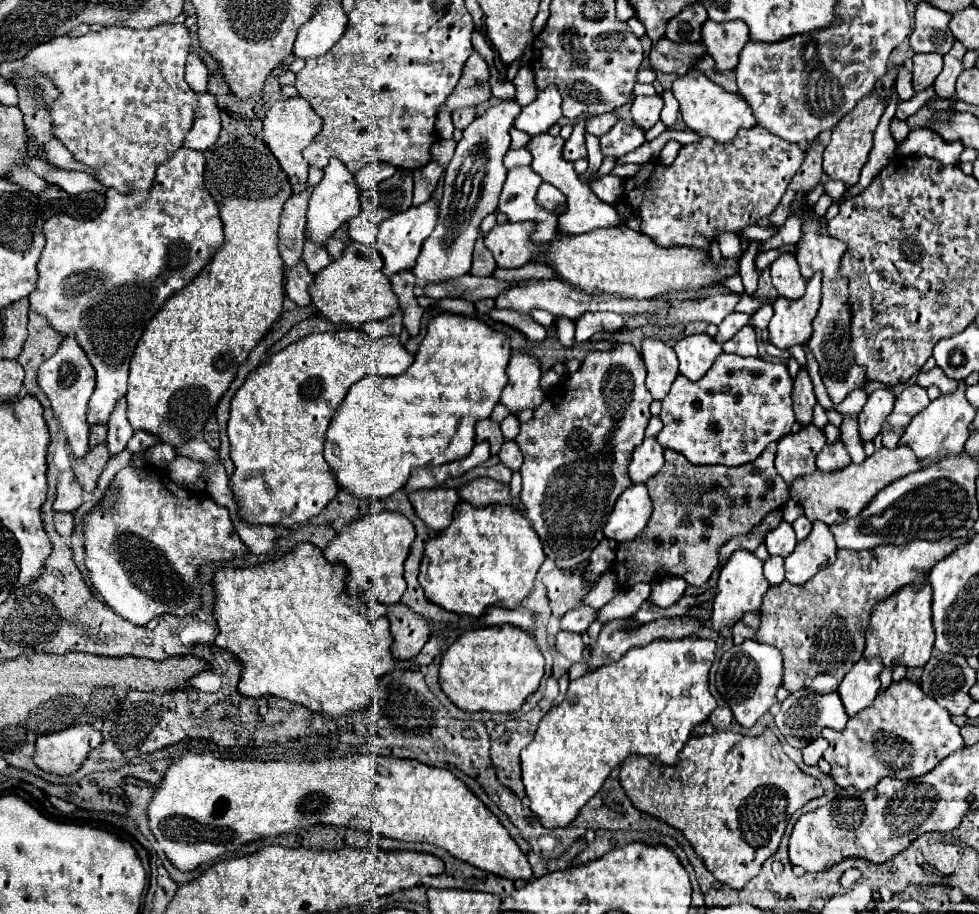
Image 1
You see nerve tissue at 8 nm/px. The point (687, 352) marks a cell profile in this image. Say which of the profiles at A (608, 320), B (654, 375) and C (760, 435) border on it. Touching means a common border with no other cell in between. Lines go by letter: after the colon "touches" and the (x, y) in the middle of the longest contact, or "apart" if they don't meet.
A: apart
B: touches (677, 359)
C: touches (704, 373)

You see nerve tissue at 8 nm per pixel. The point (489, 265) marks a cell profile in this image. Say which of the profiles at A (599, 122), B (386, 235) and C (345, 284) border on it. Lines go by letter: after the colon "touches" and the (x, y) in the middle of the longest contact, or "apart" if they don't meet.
A: apart
B: apart
C: apart

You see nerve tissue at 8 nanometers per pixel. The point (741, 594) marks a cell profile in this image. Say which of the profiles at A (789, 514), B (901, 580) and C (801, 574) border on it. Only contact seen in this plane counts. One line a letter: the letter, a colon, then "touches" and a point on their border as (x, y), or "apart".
A: apart
B: touches (762, 598)
C: apart

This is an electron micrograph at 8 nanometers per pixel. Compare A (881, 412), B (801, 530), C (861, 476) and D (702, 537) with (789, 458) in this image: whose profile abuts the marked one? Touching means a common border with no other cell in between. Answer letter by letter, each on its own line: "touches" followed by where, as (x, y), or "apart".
A: apart
B: apart
C: touches (802, 476)
D: touches (776, 469)

